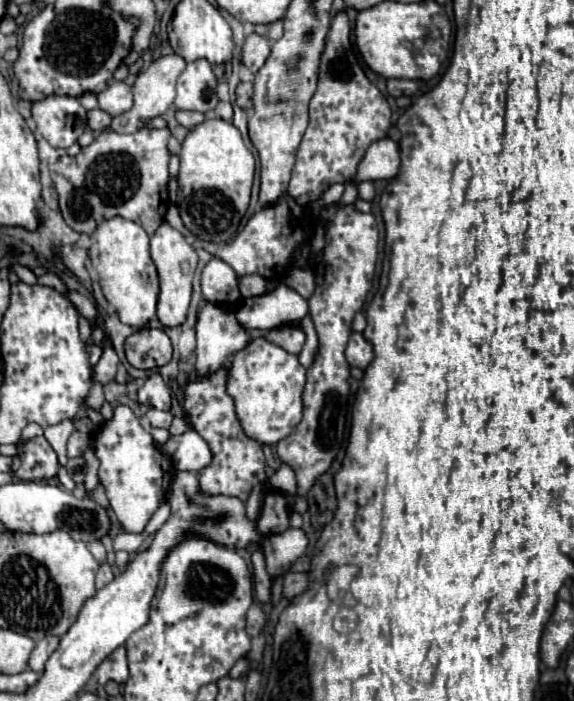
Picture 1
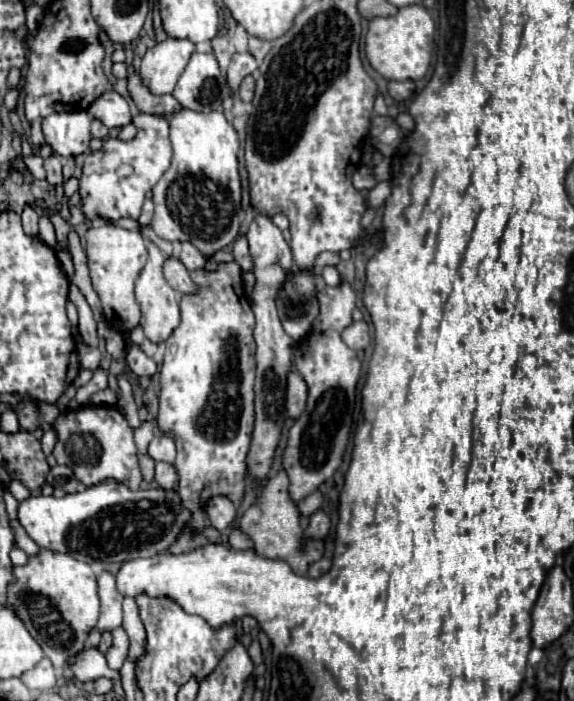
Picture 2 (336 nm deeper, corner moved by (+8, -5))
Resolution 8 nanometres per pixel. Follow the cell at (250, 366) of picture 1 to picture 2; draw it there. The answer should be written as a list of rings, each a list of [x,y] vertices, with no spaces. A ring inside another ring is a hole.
[[[291,372],[287,378],[287,416],[297,418],[307,404],[307,384],[299,372]]]

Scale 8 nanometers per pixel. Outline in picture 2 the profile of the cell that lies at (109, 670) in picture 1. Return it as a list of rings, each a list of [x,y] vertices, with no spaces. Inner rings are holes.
[[[115,628],[111,634],[113,634],[113,644],[111,644],[111,648],[107,650],[105,658],[107,658],[107,662],[109,662],[109,666],[111,666],[113,670],[121,670],[121,666],[123,666],[123,662],[125,662],[125,658],[127,658],[129,640],[127,640],[127,634],[125,634],[123,628]]]

